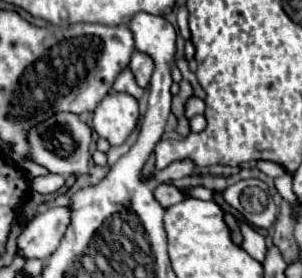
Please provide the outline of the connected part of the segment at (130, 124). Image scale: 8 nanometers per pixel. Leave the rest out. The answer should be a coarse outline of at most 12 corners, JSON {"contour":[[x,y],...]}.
{"contour":[[108,93],[94,109],[94,131],[122,145],[138,123],[138,103]]}

